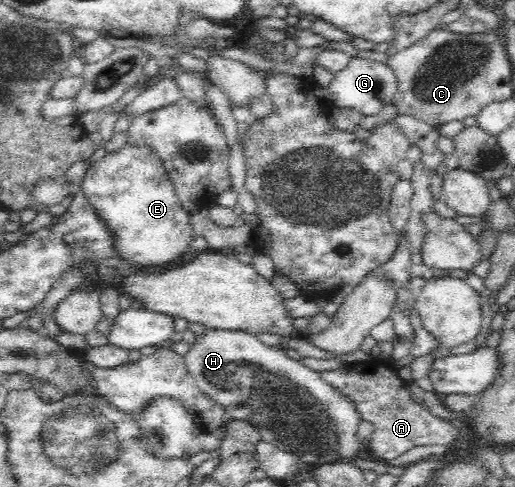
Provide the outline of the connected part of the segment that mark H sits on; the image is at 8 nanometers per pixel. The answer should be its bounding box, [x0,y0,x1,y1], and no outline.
[184,329,370,469]

